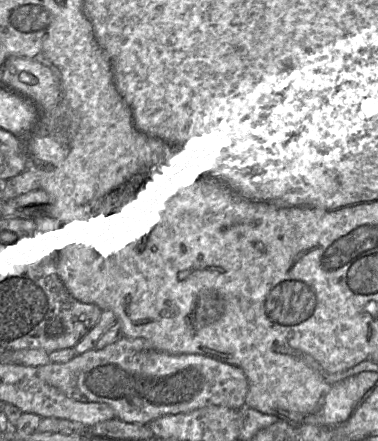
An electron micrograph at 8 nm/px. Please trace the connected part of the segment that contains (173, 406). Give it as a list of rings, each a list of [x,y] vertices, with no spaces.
[[[123,332],[103,348],[97,348],[96,343],[92,343],[89,349],[75,355],[68,362],[49,362],[44,366],[36,367],[46,380],[68,396],[105,403],[111,409],[112,415],[123,421],[141,425],[147,425],[165,414],[188,413],[209,405],[239,410],[245,407],[248,392],[248,380],[243,370],[237,366],[200,354],[168,354],[156,349],[148,340],[140,336],[130,336]]]

